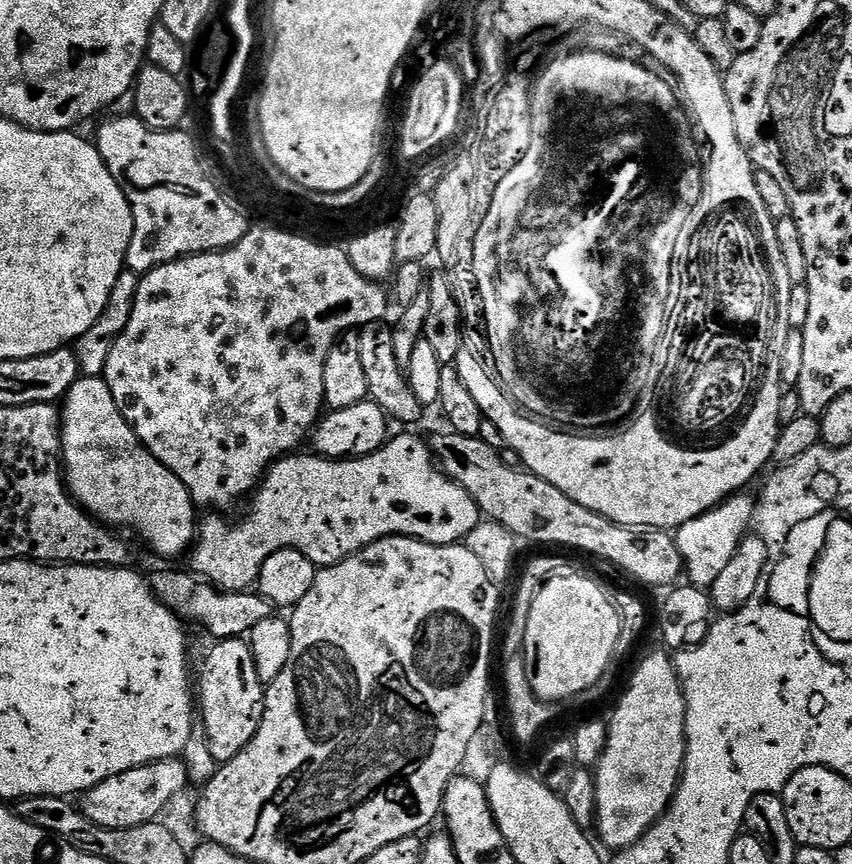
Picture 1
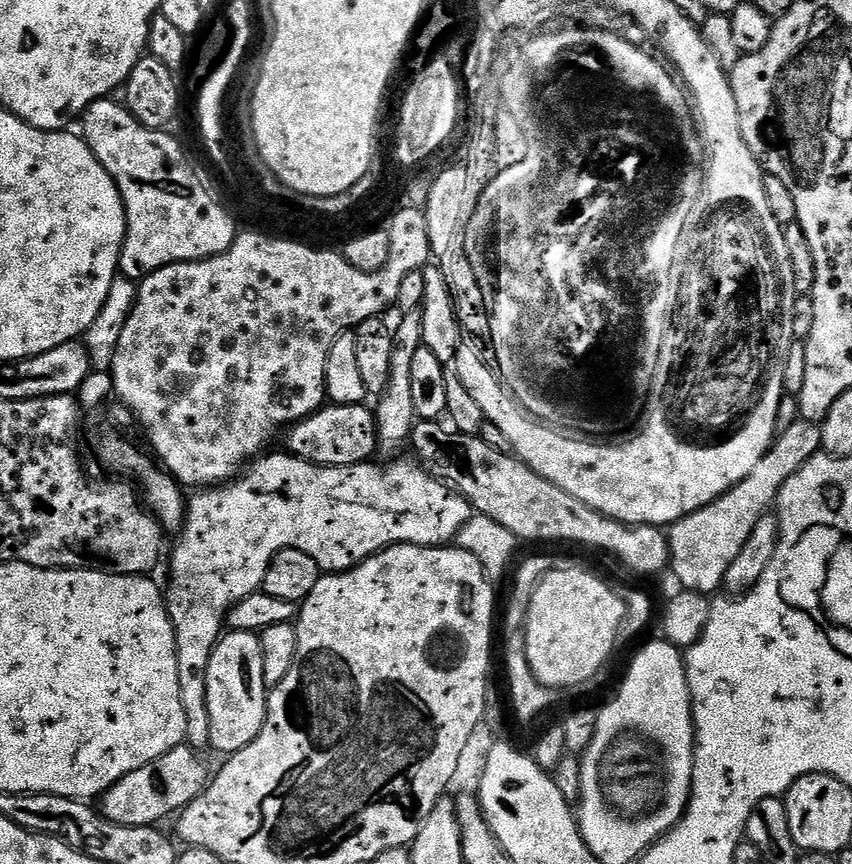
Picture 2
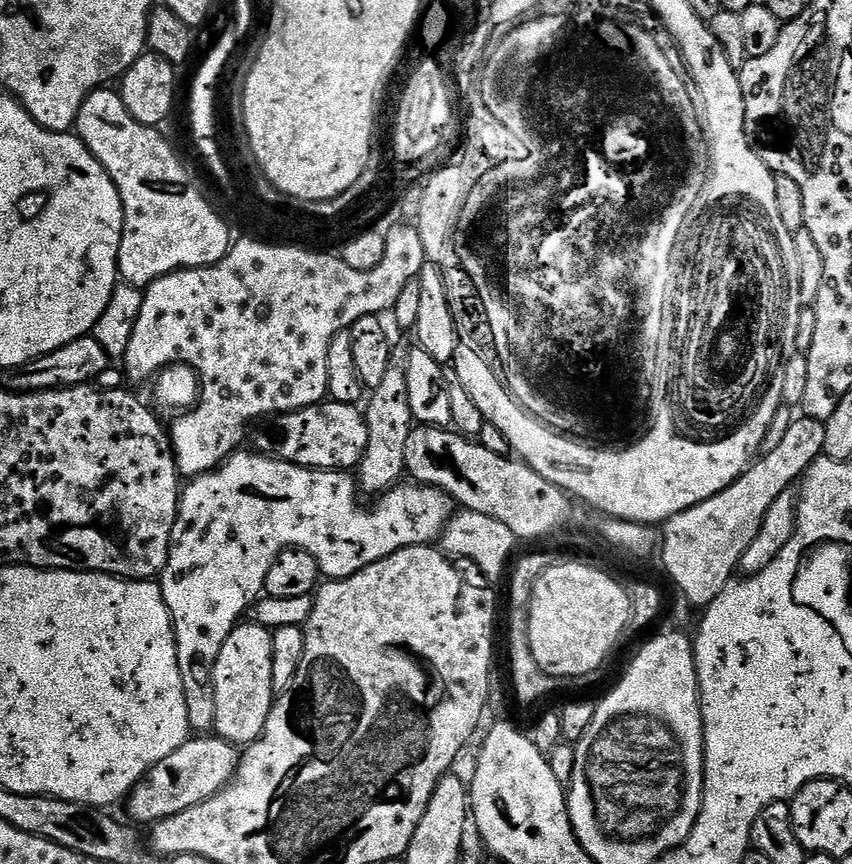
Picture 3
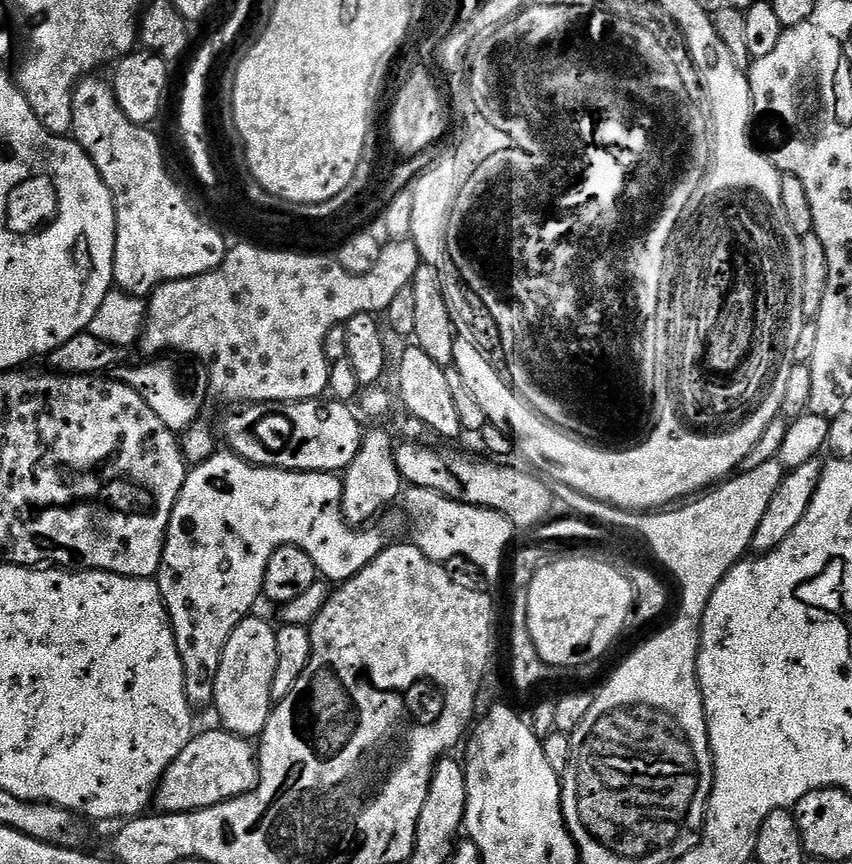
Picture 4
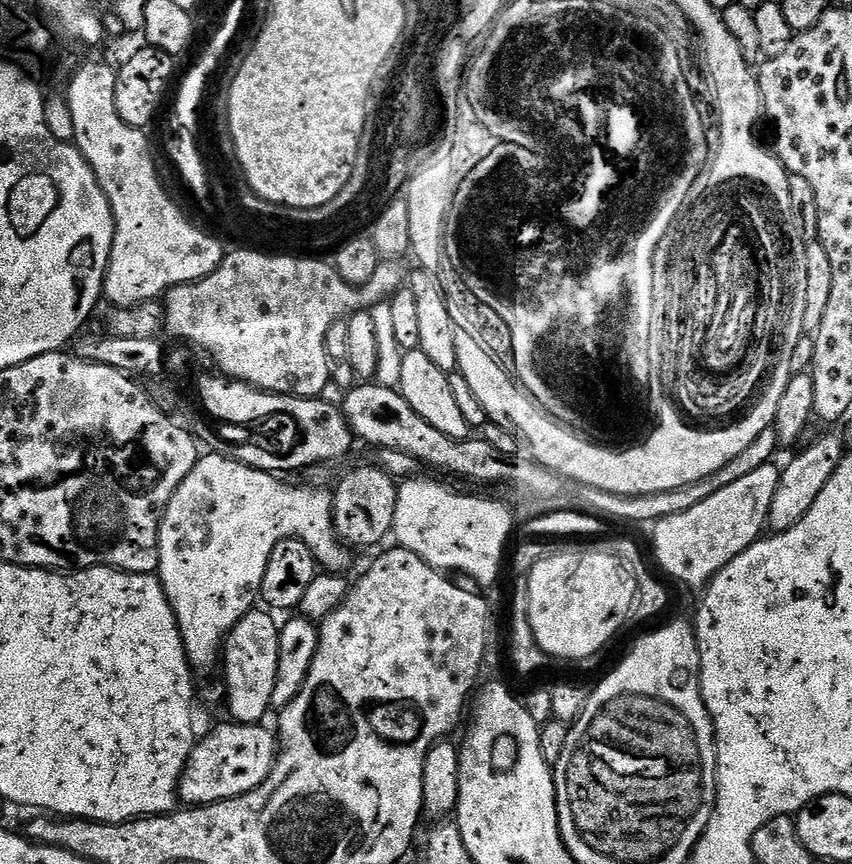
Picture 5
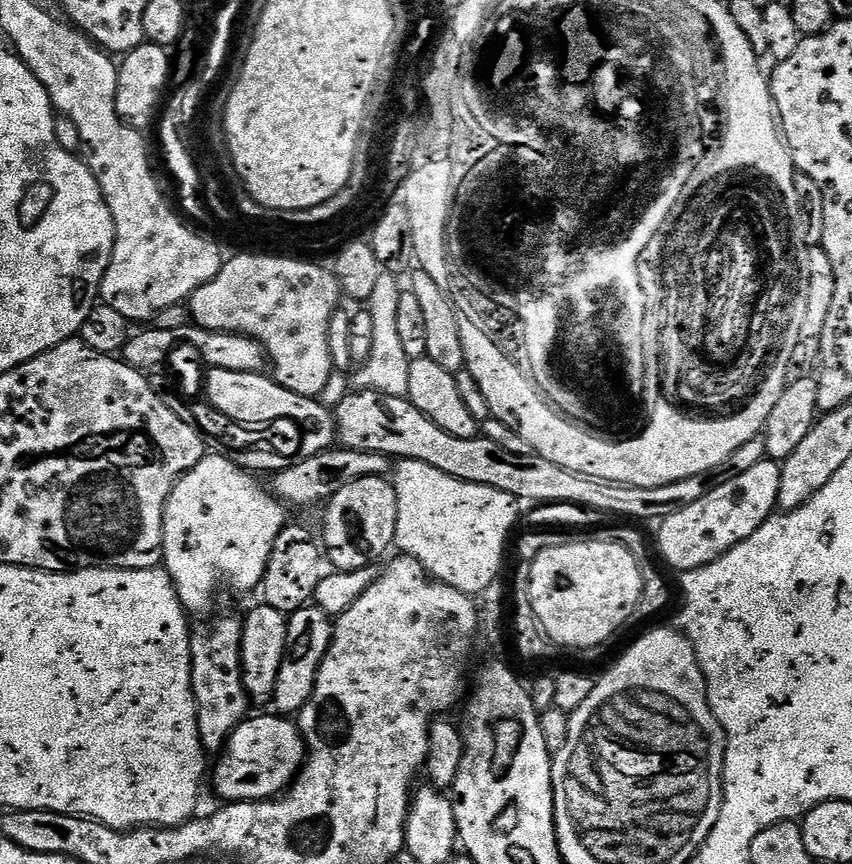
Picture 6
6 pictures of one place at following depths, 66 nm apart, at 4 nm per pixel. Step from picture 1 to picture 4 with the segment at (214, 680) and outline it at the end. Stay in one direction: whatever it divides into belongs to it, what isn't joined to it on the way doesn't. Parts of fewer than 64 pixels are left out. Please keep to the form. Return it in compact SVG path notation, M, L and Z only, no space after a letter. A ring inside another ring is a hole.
M250 614L230 634L226 642L226 650L222 650L222 666L218 666L218 678L214 682L214 712L220 715L223 731L232 732L235 736L259 738L264 733L266 722L270 718L274 701L272 687L274 686L274 670L278 670L278 638L277 629L271 628L262 617Z

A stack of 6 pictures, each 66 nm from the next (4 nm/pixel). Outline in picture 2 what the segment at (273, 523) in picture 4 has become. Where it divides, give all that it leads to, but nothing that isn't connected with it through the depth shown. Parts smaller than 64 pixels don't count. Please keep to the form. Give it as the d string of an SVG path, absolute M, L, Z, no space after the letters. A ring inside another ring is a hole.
M284 450L268 455L253 459L235 480L197 491L193 495L196 497L187 501L184 527L175 537L176 549L168 568L166 603L176 639L178 684L182 710L186 710L186 740L197 750L210 745L206 666L210 666L210 654L214 654L214 646L225 631L228 610L263 589L266 570L282 550L293 548L310 554L310 558L318 562L321 573L348 572L354 562L370 558L391 544L447 545L459 537L474 515L465 496L434 479L412 458L330 468L326 464L312 464Z

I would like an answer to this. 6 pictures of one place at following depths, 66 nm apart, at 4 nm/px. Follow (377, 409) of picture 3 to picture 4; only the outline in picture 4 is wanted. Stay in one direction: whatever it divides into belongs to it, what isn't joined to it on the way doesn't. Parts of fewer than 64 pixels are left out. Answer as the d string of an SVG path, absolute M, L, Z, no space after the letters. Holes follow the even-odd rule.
M372 426L360 437L360 449L350 462L350 466L342 473L344 489L340 512L349 526L368 526L383 508L388 508L392 503L399 501L402 496L402 481L396 465L396 450L394 439L384 426Z

